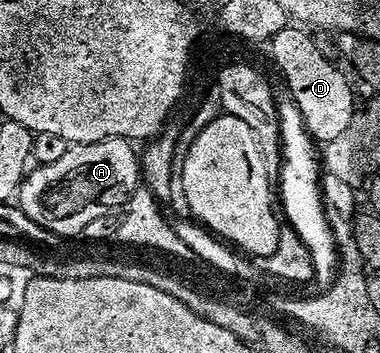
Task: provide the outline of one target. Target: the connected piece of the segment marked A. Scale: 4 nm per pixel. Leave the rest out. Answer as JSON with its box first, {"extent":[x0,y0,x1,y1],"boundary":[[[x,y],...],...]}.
{"extent":[18,137,142,234],"boundary":[[[123,137],[69,144],[62,159],[36,165],[25,173],[18,190],[21,211],[34,224],[52,233],[79,234],[86,226],[89,218],[87,209],[91,205],[98,204],[104,197],[108,204],[105,206],[119,206],[138,188],[142,174],[137,150],[132,150],[132,145],[131,140]]]}

